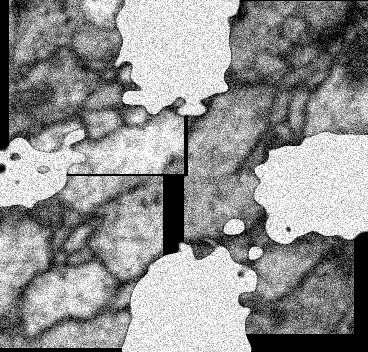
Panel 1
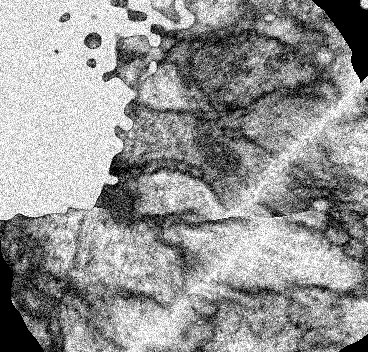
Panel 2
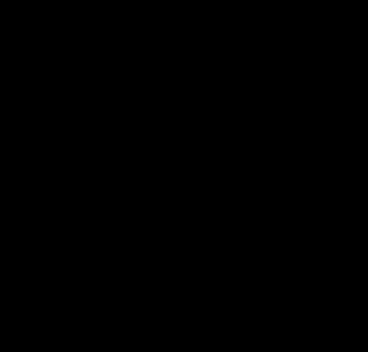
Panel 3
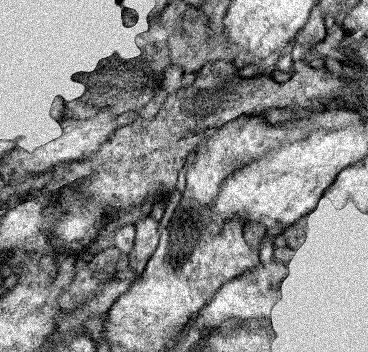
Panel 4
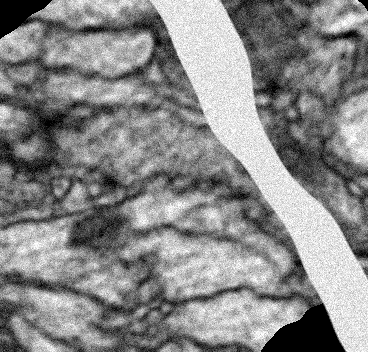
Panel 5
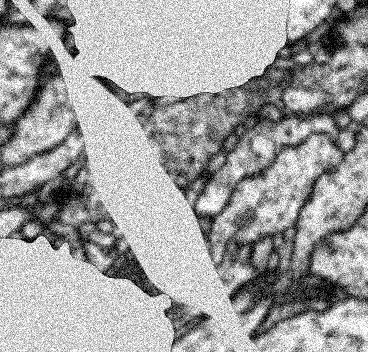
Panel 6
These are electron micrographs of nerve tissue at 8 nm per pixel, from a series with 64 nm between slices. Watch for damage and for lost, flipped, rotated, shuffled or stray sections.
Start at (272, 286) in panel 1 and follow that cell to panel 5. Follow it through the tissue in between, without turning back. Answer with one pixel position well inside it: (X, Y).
(121, 92)

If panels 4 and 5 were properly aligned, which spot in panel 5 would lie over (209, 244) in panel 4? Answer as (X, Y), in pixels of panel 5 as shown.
(110, 260)

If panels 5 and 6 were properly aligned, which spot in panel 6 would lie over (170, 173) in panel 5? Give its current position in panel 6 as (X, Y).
(216, 142)

